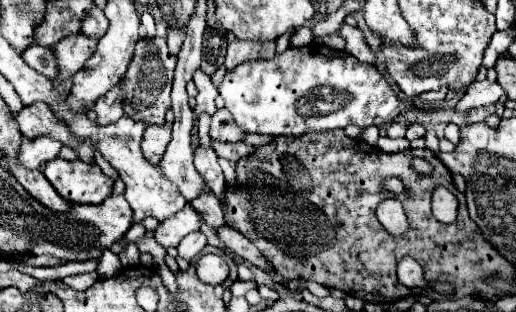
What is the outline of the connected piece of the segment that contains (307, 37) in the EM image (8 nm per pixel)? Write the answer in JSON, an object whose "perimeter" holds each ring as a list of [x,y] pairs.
{"perimeter":[[[308,26],[294,30],[294,34],[290,36],[290,46],[306,46],[310,42],[312,42],[312,32],[310,32]]]}

